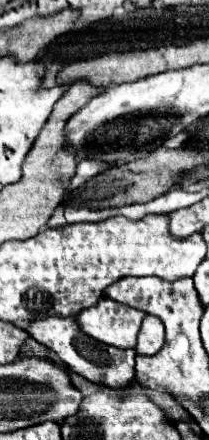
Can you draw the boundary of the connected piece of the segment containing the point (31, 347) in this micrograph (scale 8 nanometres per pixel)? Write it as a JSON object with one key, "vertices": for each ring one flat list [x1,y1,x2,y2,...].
{"vertices":[[29,339,29,341,23,345,21,357,49,357,49,351,47,351,47,347,43,347,41,343,35,343,35,339]]}

